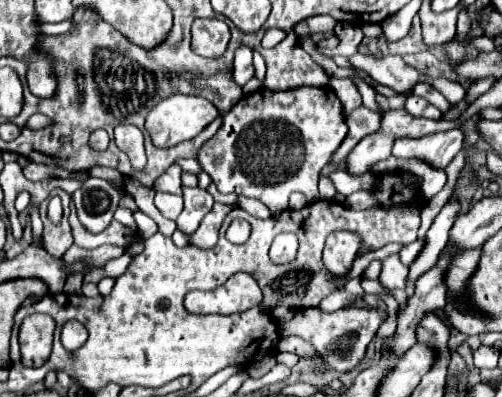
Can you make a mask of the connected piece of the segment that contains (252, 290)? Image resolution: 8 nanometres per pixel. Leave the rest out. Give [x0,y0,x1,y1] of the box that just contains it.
[183,272,263,314]

